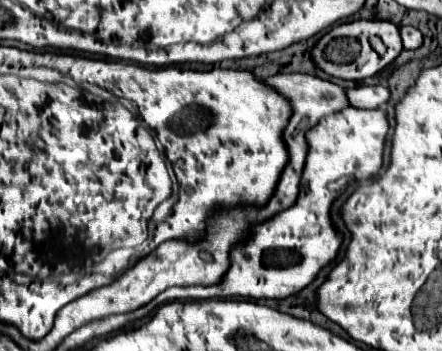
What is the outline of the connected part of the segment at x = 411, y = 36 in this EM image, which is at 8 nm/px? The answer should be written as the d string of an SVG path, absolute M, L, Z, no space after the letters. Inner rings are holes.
M399 27L403 49L419 49L423 43L423 35L415 27Z

